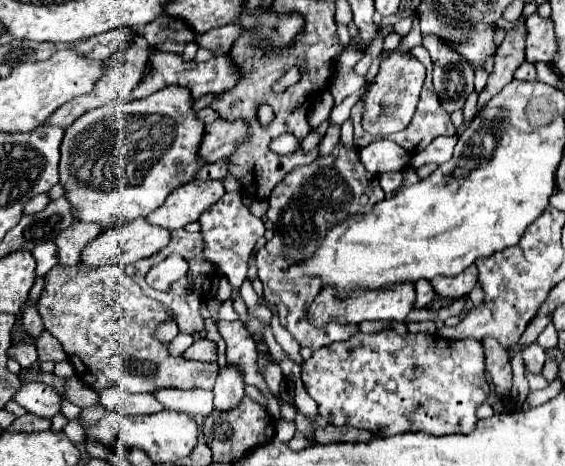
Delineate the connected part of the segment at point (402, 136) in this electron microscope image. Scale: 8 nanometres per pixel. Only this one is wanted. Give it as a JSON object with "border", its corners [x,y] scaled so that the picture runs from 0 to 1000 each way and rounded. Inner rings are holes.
{"border":[[[736,101],[733,105],[733,122],[740,131],[747,131],[758,148],[754,157],[754,174],[747,187],[747,204],[743,204],[743,230],[740,230],[740,247],[733,247],[729,264],[719,273],[719,281],[697,285],[690,290],[690,298],[712,315],[722,320],[750,322],[772,294],[779,290],[804,290],[807,273],[796,260],[796,247],[779,230],[775,204],[768,195],[765,182],[765,148],[766,135],[761,135],[761,118],[750,101]]]}

